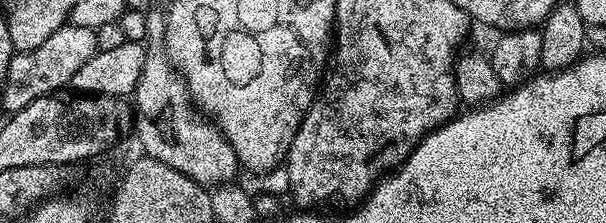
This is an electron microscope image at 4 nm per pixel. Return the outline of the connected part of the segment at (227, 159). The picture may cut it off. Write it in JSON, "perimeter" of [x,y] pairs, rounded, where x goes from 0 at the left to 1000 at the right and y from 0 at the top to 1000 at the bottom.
{"perimeter":[[[269,224],[239,229],[234,332],[228,350],[228,386],[221,417],[224,448],[224,610],[231,623],[236,695],[254,709],[261,726],[274,726],[274,744],[287,744],[307,798],[320,798],[340,848],[351,848],[361,830],[388,812],[389,767],[398,767],[396,713],[386,691],[380,637],[363,592],[345,525],[323,475],[317,430],[310,417],[310,377],[302,341],[290,318],[290,300],[277,269],[277,238]]]}

